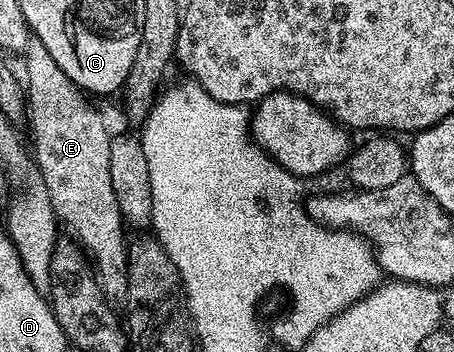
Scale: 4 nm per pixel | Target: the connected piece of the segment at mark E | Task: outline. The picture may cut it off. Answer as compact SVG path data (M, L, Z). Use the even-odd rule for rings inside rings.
M37 40L29 41L26 51L28 58L28 82L26 78L26 118L32 121L32 146L34 161L45 181L46 192L52 201L57 219L69 230L71 237L88 255L92 269L105 298L123 299L128 293L128 242L124 238L125 223L120 216L118 200L114 200L114 188L110 184L110 144L113 135L108 134L104 118L91 106L89 95L75 86L58 68L54 56Z

